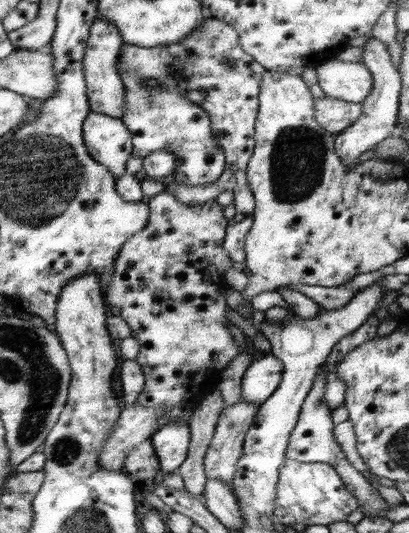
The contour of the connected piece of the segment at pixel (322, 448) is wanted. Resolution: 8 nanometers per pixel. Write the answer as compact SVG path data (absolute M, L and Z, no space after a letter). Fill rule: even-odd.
M322 366L316 373L309 395L305 398L298 415L296 426L293 428L289 436L288 448L286 449L286 457L299 463L328 463L335 468L341 480L349 488L354 489L353 495L360 501L365 515L377 515L383 517L384 511L393 507L388 505L386 499L383 499L379 492L374 491L370 483L359 474L357 468L347 461L345 454L342 452L340 445L337 443L333 433L333 410L325 403L324 393L326 388L326 367Z

